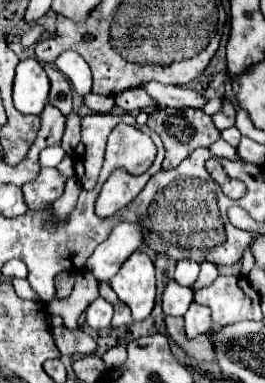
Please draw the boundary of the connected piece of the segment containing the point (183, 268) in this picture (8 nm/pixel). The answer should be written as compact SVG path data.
M185 258L185 260L179 260L179 262L177 262L175 282L191 288L191 286L195 284L197 276L199 276L199 262L195 262L195 260L191 260L191 258Z

